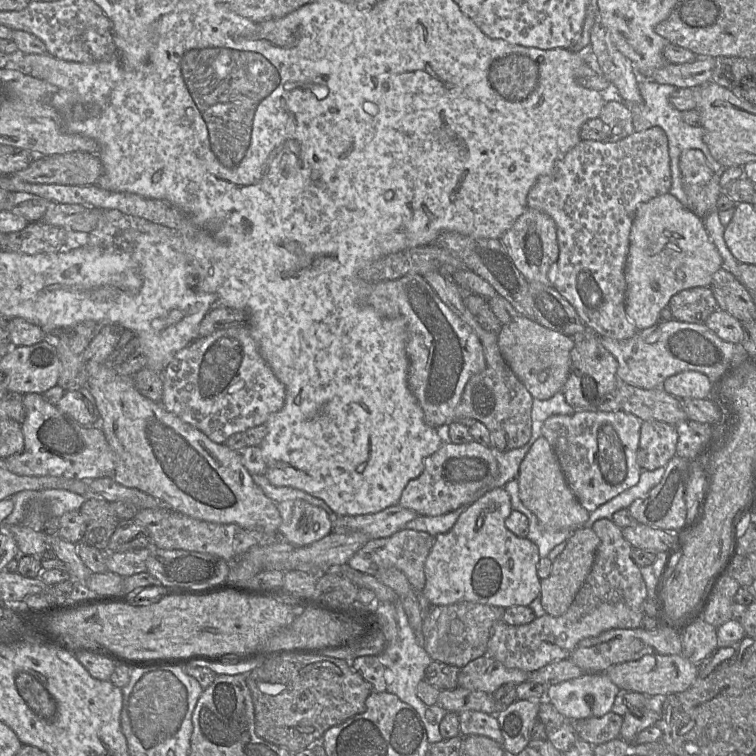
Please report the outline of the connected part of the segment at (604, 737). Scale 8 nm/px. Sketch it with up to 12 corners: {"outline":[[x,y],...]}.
{"outline":[[623,717],[573,722],[579,739],[595,746],[620,737]]}

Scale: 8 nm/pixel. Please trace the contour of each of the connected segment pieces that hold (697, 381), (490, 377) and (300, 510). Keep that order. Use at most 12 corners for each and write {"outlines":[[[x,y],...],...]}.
{"outlines":[[[701,372],[668,377],[662,387],[676,398],[708,399],[712,383]],[[484,333],[486,368],[467,382],[455,418],[508,451],[531,438],[533,397]],[[302,499],[277,504],[281,539],[307,546],[334,532],[332,517]]]}

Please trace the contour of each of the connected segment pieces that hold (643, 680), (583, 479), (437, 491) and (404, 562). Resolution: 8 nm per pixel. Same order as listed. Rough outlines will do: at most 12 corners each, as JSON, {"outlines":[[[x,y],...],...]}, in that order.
{"outlines":[[[649,654],[605,673],[620,690],[666,697],[687,690],[699,665]],[[552,415],[550,443],[588,512],[638,483],[641,419]],[[445,440],[398,505],[444,515],[498,476],[491,449]],[[402,529],[370,539],[348,561],[375,576],[397,568],[417,592],[435,538]]]}

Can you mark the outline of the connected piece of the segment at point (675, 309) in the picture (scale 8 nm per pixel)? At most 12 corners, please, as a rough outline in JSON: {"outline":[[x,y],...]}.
{"outline":[[710,287],[670,299],[674,319],[704,324],[719,309]]}

